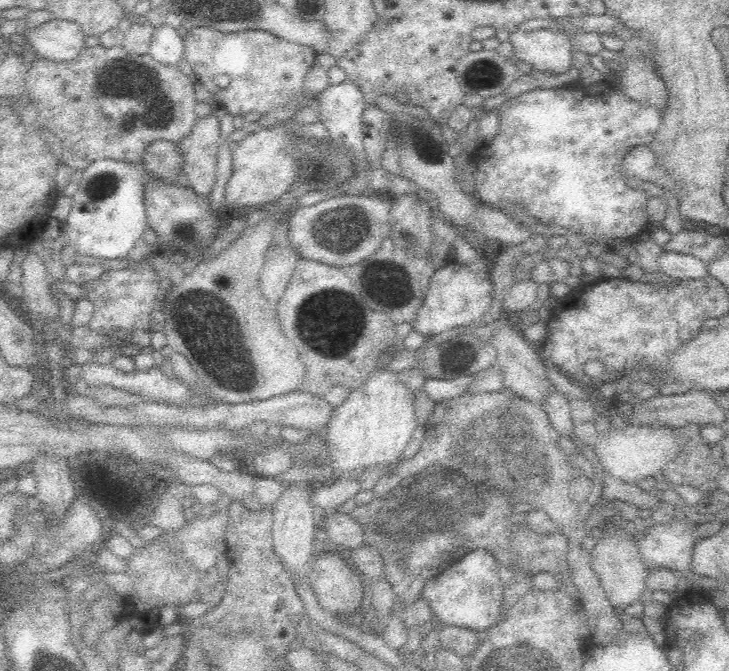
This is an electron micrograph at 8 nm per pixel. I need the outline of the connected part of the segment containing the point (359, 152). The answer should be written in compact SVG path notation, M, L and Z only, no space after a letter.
M346 79L340 84L329 85L320 94L320 122L328 126L330 140L332 144L343 146L346 150L353 153L354 165L356 169L361 166L361 162L367 162L366 153L363 147L362 136L362 113L367 106L362 92L358 90L356 83Z

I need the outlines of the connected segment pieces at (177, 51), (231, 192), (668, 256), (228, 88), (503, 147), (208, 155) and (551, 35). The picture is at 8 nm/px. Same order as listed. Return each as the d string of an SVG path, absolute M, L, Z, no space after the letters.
M160 26L154 30L150 42L150 54L162 64L176 64L182 58L182 38L170 26Z
M282 124L248 134L244 140L231 145L233 152L232 175L225 186L226 211L240 213L238 208L267 207L290 191L297 178L297 162L288 154L288 146L296 142L294 132L288 132Z
M663 252L658 260L658 274L667 281L698 280L708 275L707 265L690 254Z
M198 26L184 36L184 58L192 72L232 116L246 116L248 112L264 114L288 102L306 106L308 102L298 100L316 98L304 89L306 72L318 64L314 56L312 48L284 42L262 30L222 34L208 26Z
M584 84L578 88L578 90L568 88L558 88L557 90L552 90L550 86L548 88L538 88L538 90L532 90L531 92L526 92L525 94L520 94L515 98L508 98L502 106L497 108L500 117L500 126L498 134L492 138L492 140L482 143L480 145L474 146L472 148L472 159L476 166L474 188L473 194L478 198L480 204L484 203L492 207L502 208L504 210L505 203L514 204L514 210L519 213L527 214L536 218L538 225L543 225L545 227L551 227L555 231L562 231L566 234L578 233L581 234L587 241L597 239L599 241L609 241L614 242L615 240L624 240L624 238L639 238L646 233L646 223L648 222L648 215L646 214L646 206L648 196L641 188L630 188L624 184L622 180L622 160L628 150L632 150L634 146L642 146L642 144L650 144L656 136L656 130L660 126L660 112L654 108L654 106L642 106L642 104L636 104L634 100L628 100L622 92L620 92L620 87L616 89L615 92L602 92L602 94L592 94L590 97L586 93L586 88Z
M213 113L197 120L192 132L178 142L183 159L182 180L202 196L208 197L215 183L220 138L220 121Z
M514 30L510 34L510 42L514 46L514 56L526 64L532 64L532 69L542 70L542 72L552 72L552 74L562 74L572 68L574 56L570 54L572 44L570 44L569 32L562 30Z

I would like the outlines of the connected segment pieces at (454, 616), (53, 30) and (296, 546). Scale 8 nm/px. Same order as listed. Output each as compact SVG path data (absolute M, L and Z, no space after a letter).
M476 550L464 556L462 560L458 560L448 570L444 570L440 576L432 578L426 584L426 588L422 589L421 595L430 602L440 624L446 626L456 624L470 630L484 630L500 622L498 616L502 610L502 590L504 590L502 580L506 580L506 576L498 578L498 574L505 574L505 572L500 568L496 557L490 551Z
M50 20L26 34L26 44L36 50L40 58L72 60L84 48L84 32L78 26L68 26L66 20Z
M294 482L290 484L282 496L276 502L274 508L274 526L272 526L272 536L274 536L274 550L280 556L284 568L288 570L290 578L296 580L298 574L306 574L306 564L312 556L312 542L314 542L314 514L310 506L310 492L306 482Z

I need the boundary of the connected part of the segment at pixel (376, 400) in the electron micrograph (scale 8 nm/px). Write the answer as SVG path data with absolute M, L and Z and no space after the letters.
M380 368L362 388L354 390L346 402L334 408L332 420L326 426L326 442L330 454L328 462L340 478L356 478L358 472L374 464L400 462L398 458L416 428L416 416L412 392L404 384L396 382L398 378L400 374L392 368Z

